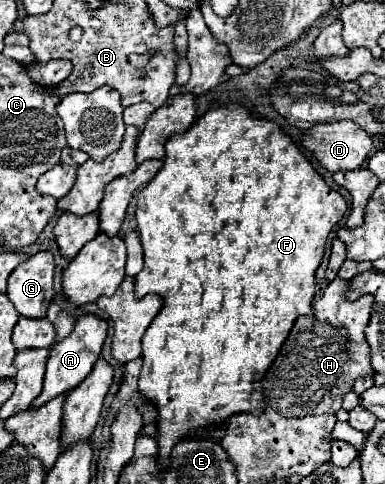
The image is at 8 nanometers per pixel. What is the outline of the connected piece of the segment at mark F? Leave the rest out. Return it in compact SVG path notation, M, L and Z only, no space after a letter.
M228 103L224 107L206 111L196 123L186 131L168 139L164 167L158 175L138 193L138 233L144 247L144 269L136 275L136 297L144 297L146 293L156 293L162 297L164 305L156 319L150 323L148 331L142 337L142 359L144 367L140 373L140 391L156 405L158 409L158 459L166 461L176 441L188 437L190 429L226 423L234 413L262 413L262 387L258 379L264 377L266 369L278 355L286 335L290 333L298 315L312 315L312 297L314 297L314 273L324 257L326 239L332 227L346 213L344 197L330 189L322 175L314 169L314 165L306 159L306 155L298 149L294 139L284 133L278 123L270 119L254 117L240 103Z

